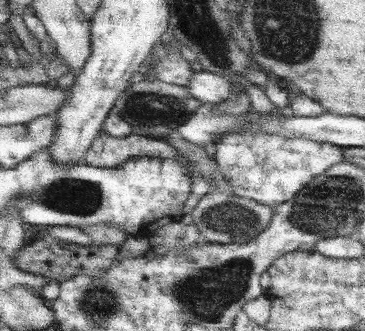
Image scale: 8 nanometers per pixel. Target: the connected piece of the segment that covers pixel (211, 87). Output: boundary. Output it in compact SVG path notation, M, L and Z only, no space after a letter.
M202 70L192 75L190 83L186 87L191 96L197 97L197 100L212 106L231 98L234 94L232 86L233 83L224 76Z

